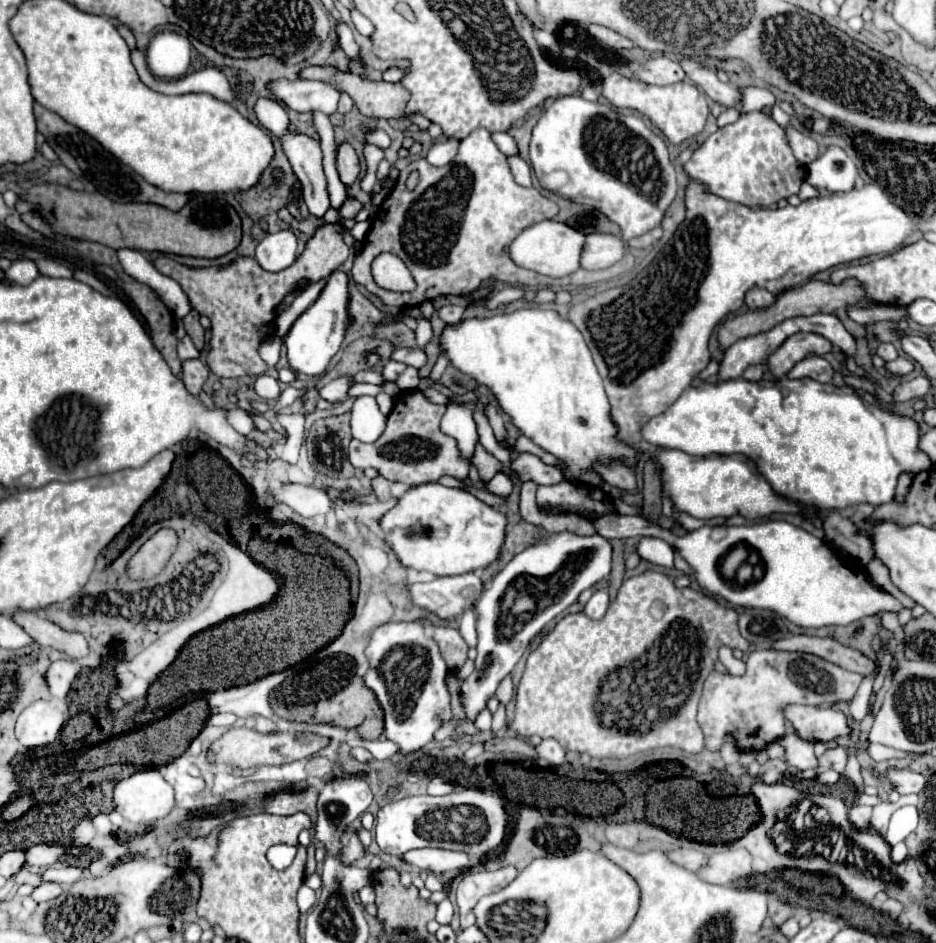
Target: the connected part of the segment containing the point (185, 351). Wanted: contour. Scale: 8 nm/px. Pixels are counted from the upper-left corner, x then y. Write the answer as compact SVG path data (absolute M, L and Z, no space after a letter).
M187 335L179 341L177 353L179 353L179 359L181 359L181 361L185 361L185 359L197 359L197 357L199 357L197 347L193 345L193 341L191 341Z

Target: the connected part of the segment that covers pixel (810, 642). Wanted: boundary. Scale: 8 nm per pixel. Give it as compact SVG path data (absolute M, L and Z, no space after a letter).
M791 635L785 639L777 639L771 643L771 649L779 651L803 651L817 655L825 661L831 661L847 671L855 671L861 675L869 675L875 667L875 661L861 655L855 649L849 649L833 639L821 639L821 637L807 637L807 635Z

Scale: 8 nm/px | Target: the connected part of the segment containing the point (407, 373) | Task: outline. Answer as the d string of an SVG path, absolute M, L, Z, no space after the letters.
M407 367L403 371L403 375L399 375L399 379L395 381L399 389L403 391L413 391L419 387L419 377L417 377L417 369L415 367Z

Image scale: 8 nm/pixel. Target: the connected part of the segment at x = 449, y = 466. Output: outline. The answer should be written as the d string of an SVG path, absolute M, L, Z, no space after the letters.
M405 393L395 403L395 409L387 419L385 433L375 443L367 445L355 439L351 441L349 445L351 465L357 469L375 467L381 471L385 479L407 483L407 485L421 485L421 483L437 481L443 475L465 479L469 473L469 465L473 463L479 469L481 481L489 483L495 477L495 473L501 469L501 463L493 455L489 455L481 443L477 443L477 449L469 461L461 461L461 455L457 453L457 445L453 445L453 439L445 437L439 429L443 413L445 413L445 405L433 405L421 393Z

